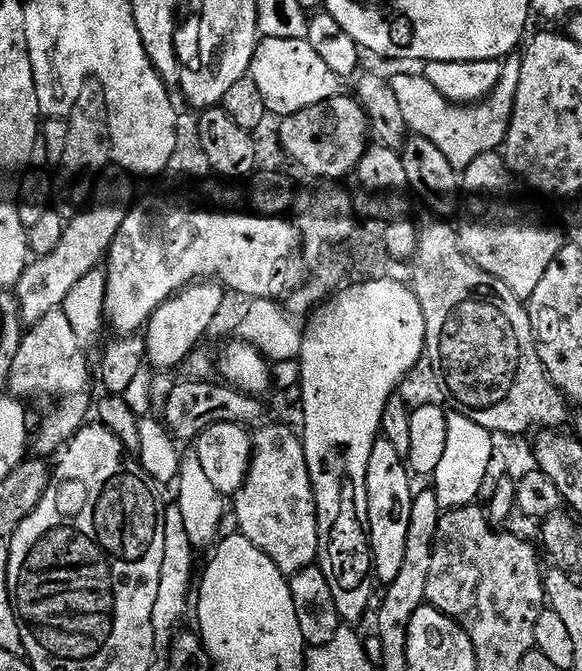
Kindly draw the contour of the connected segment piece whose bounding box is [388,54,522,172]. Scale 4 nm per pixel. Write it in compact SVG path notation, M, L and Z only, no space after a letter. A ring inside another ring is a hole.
M513 54L503 61L504 72L499 79L498 86L494 88L486 101L481 101L479 105L463 106L455 105L443 96L438 94L438 90L430 85L428 79L422 74L396 74L389 77L389 83L394 92L401 113L406 121L409 131L413 135L426 137L428 141L434 143L438 150L445 155L457 172L463 172L474 162L474 159L481 157L482 154L497 151L504 143L505 134L508 132L509 122L512 120L514 98L517 96L518 78L521 77L522 58Z

